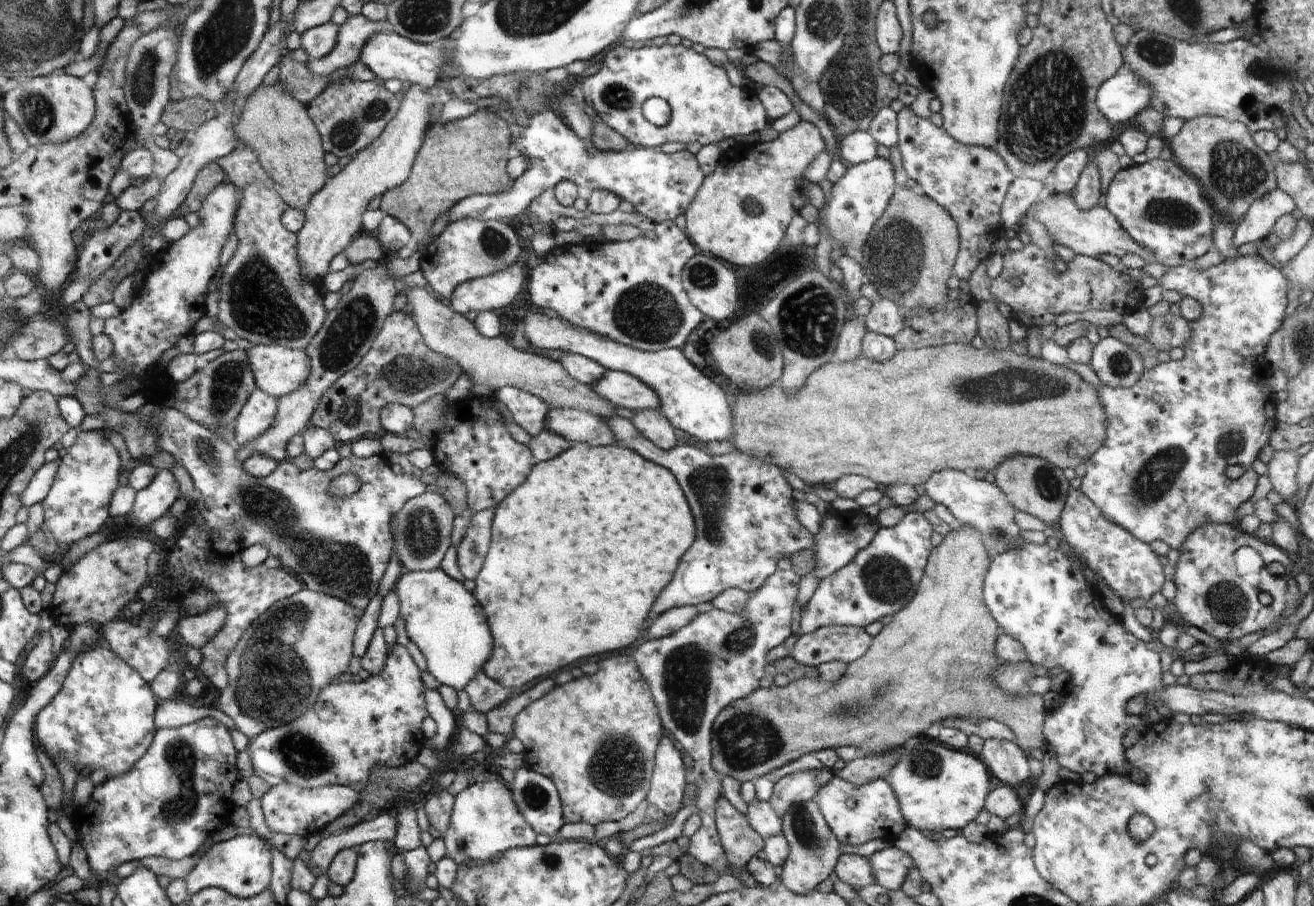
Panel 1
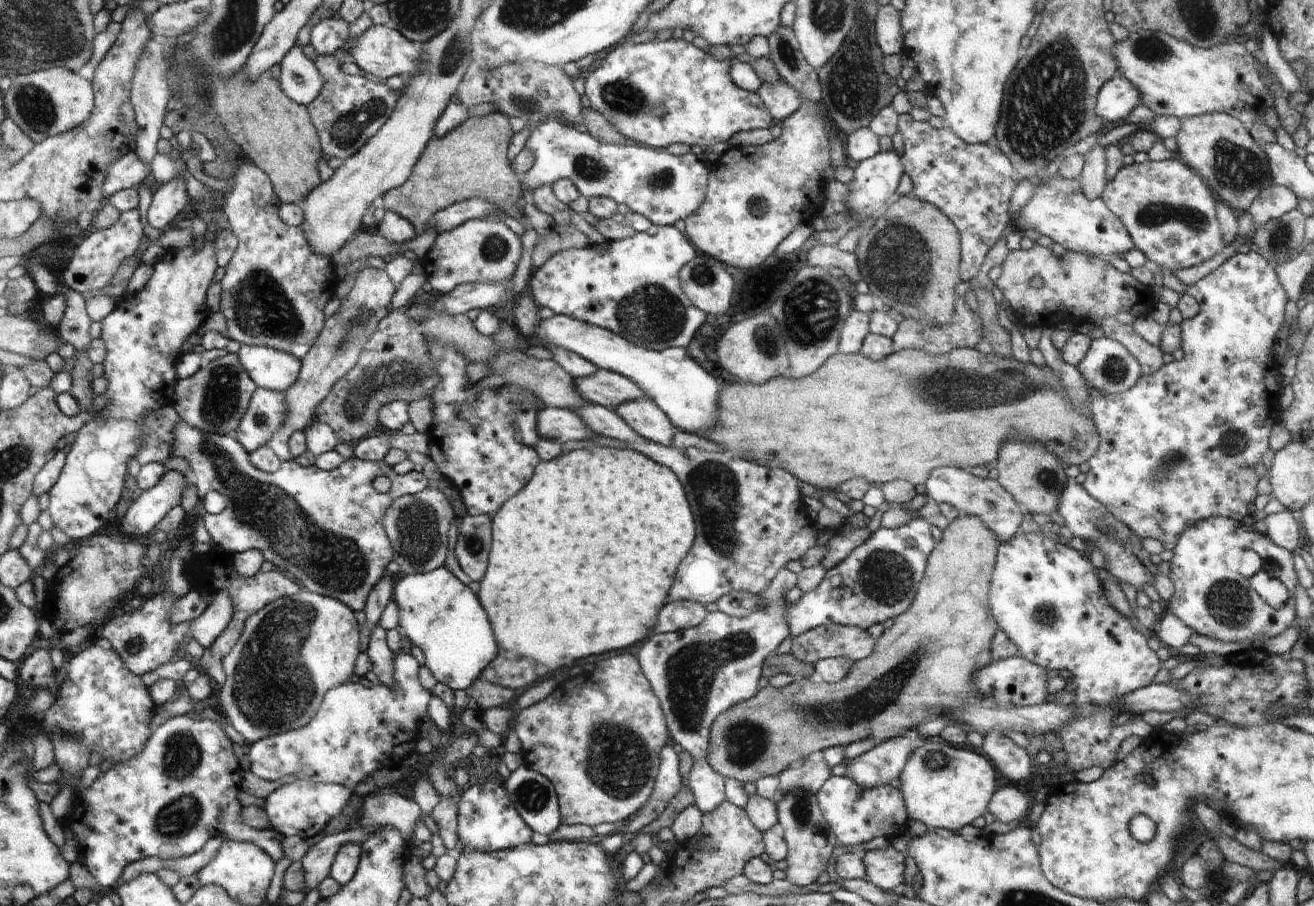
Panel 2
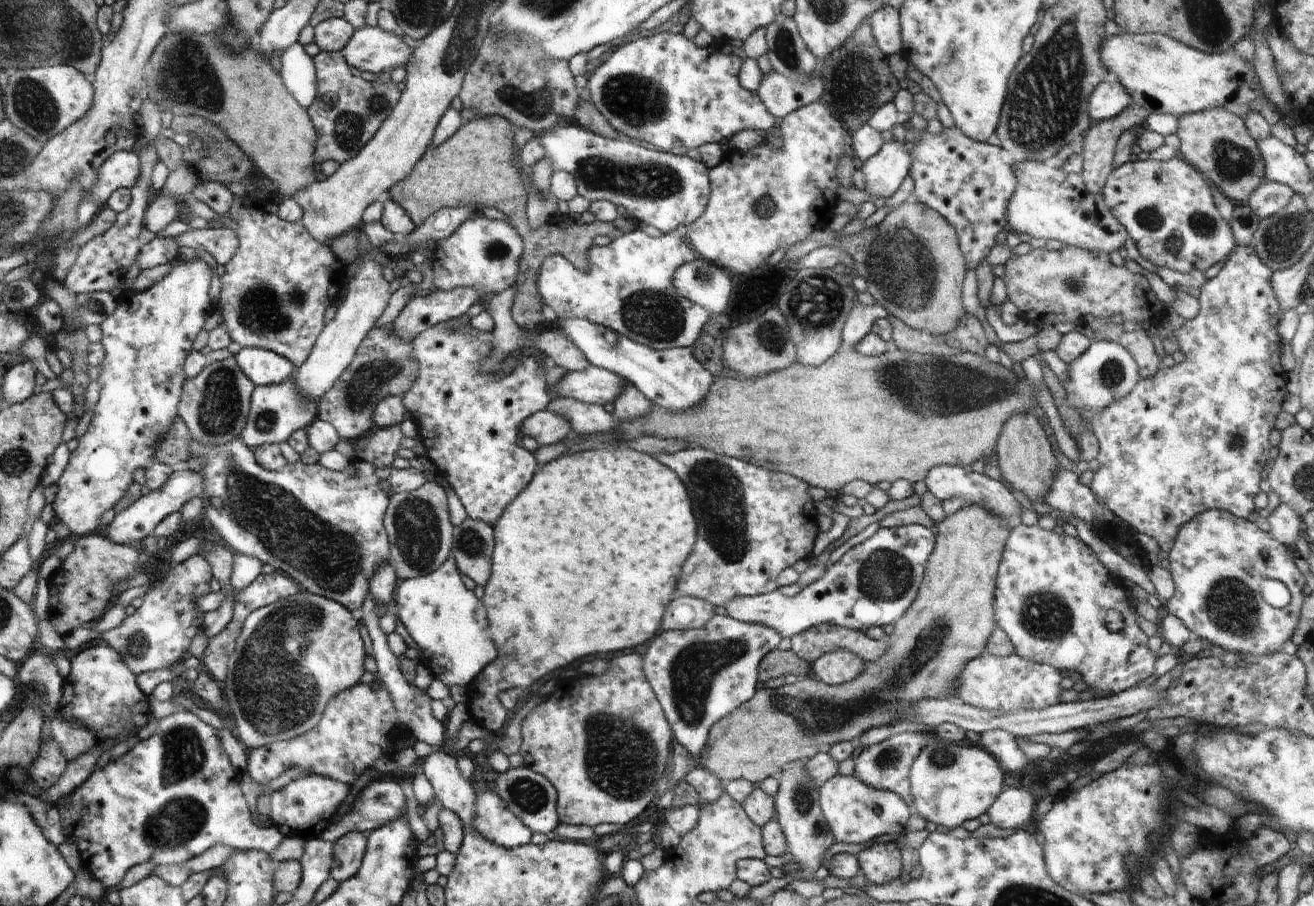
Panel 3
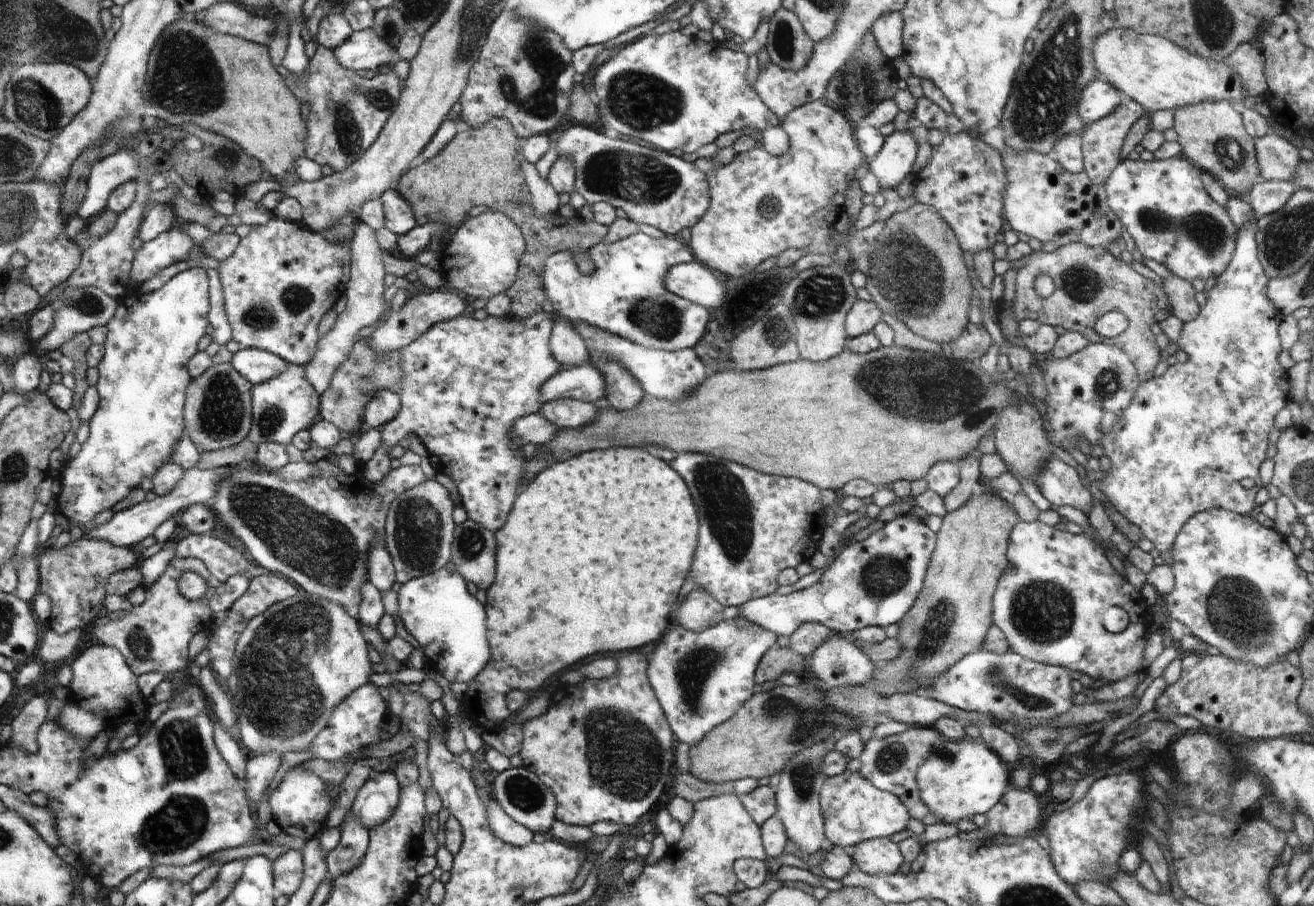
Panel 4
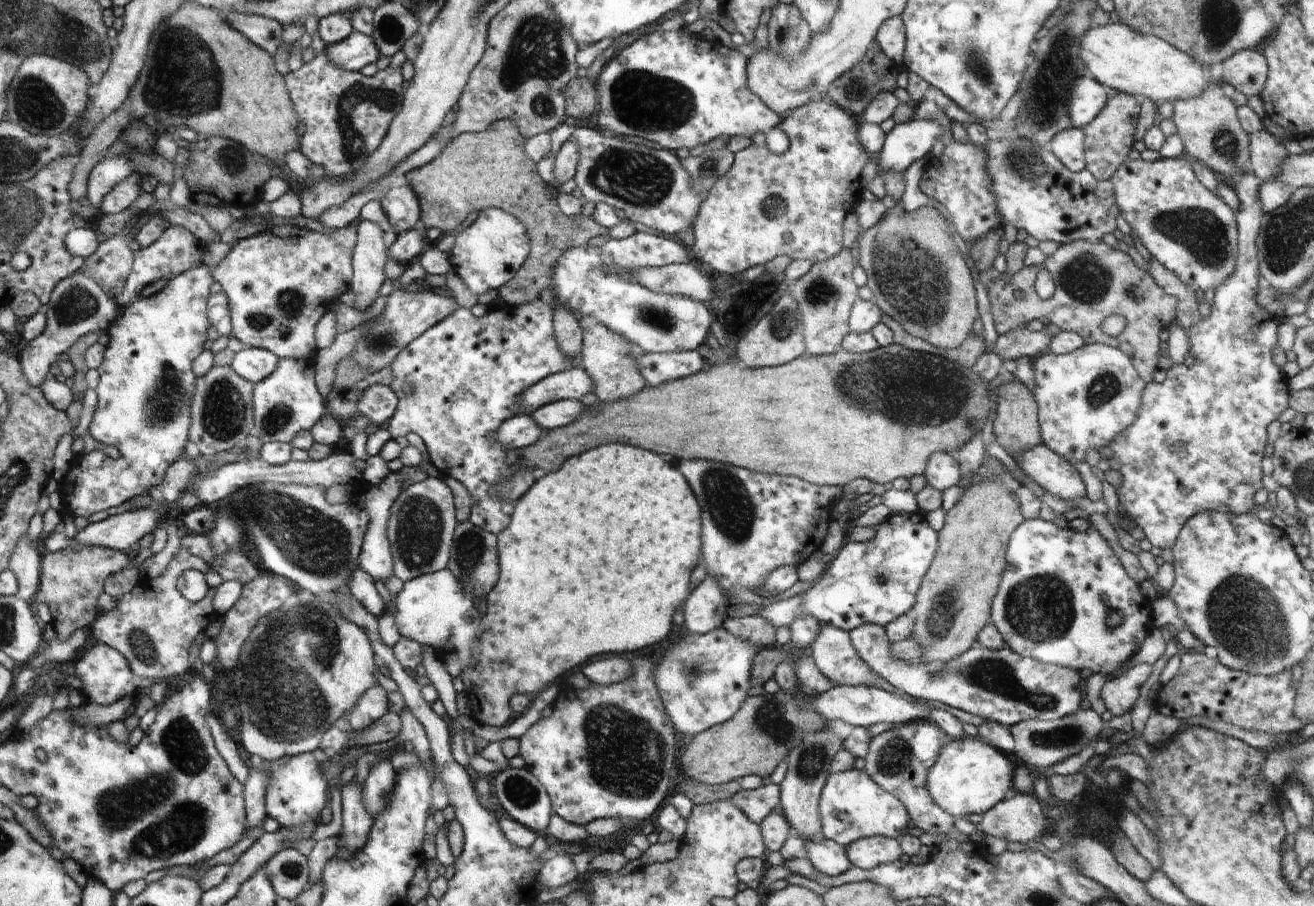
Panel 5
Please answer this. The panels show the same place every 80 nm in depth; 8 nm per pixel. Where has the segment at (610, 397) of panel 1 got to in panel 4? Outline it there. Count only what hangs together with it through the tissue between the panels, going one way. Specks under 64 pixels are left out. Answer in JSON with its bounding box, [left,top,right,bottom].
[540,362,606,404]

